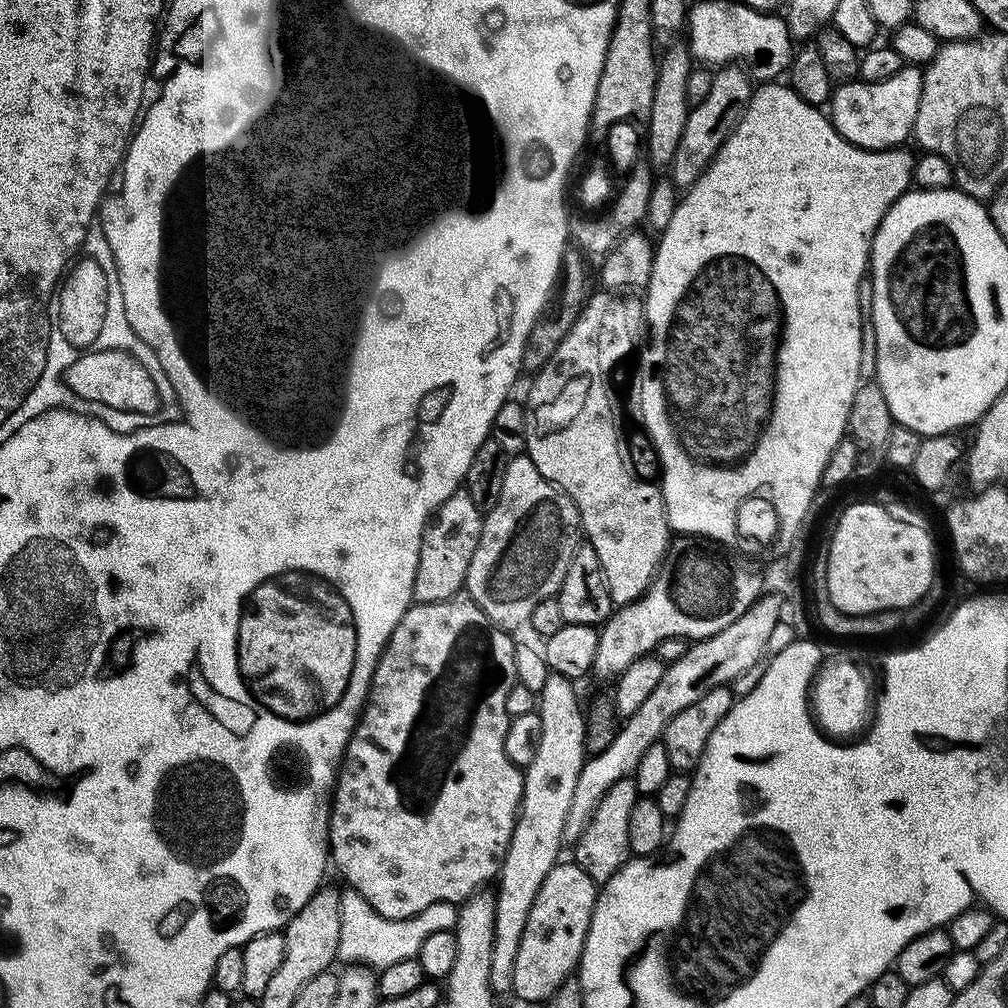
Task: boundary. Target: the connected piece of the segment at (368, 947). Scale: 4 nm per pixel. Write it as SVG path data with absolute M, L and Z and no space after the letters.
M344 890L340 892L340 937L338 938L338 956L341 961L346 960L349 965L367 965L373 970L379 970L386 966L394 966L394 962L411 960L419 957L422 942L430 938L435 932L450 932L456 927L456 914L458 908L455 904L438 902L434 906L426 906L418 914L414 914L405 920L387 920L382 918L372 907L362 899L357 892Z

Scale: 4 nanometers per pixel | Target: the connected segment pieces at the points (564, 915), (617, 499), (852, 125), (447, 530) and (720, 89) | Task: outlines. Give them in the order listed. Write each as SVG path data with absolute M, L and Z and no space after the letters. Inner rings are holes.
M558 862L546 874L534 906L530 906L530 918L526 918L526 930L522 930L522 942L518 942L518 954L514 962L512 992L520 1000L539 1005L562 986L577 971L592 911L598 899L597 881L579 868L575 862Z
M599 290L587 297L584 307L580 310L580 317L574 322L574 326L570 326L570 330L566 334L566 338L562 338L562 346L558 346L558 350L554 350L554 358L550 358L550 362L546 362L546 366L542 366L539 372L531 377L532 389L529 390L528 396L532 400L540 400L533 408L529 407L526 411L526 422L524 423L524 434L522 443L525 444L524 454L531 458L534 466L537 467L539 474L547 483L553 484L555 488L560 489L569 496L574 502L574 506L580 515L580 527L587 533L587 543L592 545L594 554L598 554L598 562L602 562L602 570L604 571L604 580L608 583L608 592L612 596L613 601L617 605L623 606L631 604L636 600L644 589L648 587L648 583L656 574L661 560L664 558L665 552L668 551L670 543L670 529L668 526L668 515L664 509L664 494L660 491L655 483L652 484L648 480L643 480L636 473L636 468L632 465L632 456L628 453L628 444L624 441L624 436L620 433L620 428L616 425L616 396L612 393L612 384L608 379L612 376L612 371L627 358L632 352L632 328L628 325L628 304L623 300L623 295L613 294L608 290Z
M902 66L898 74L886 78L882 82L853 79L848 83L837 83L830 97L830 119L842 138L846 138L854 146L869 148L871 152L881 152L884 148L899 148L904 139L912 136L912 127L918 118L918 102L922 98L922 72L916 66Z
M457 490L446 502L438 505L424 526L420 539L418 570L414 574L412 598L417 604L433 604L461 595L473 571L470 558L477 549L484 516L482 509L472 501L466 490Z
M739 63L725 64L715 69L710 91L702 102L691 105L682 138L678 138L678 150L670 165L670 179L677 189L687 190L706 169L709 162L718 154L737 122L740 120L754 91L754 81Z

